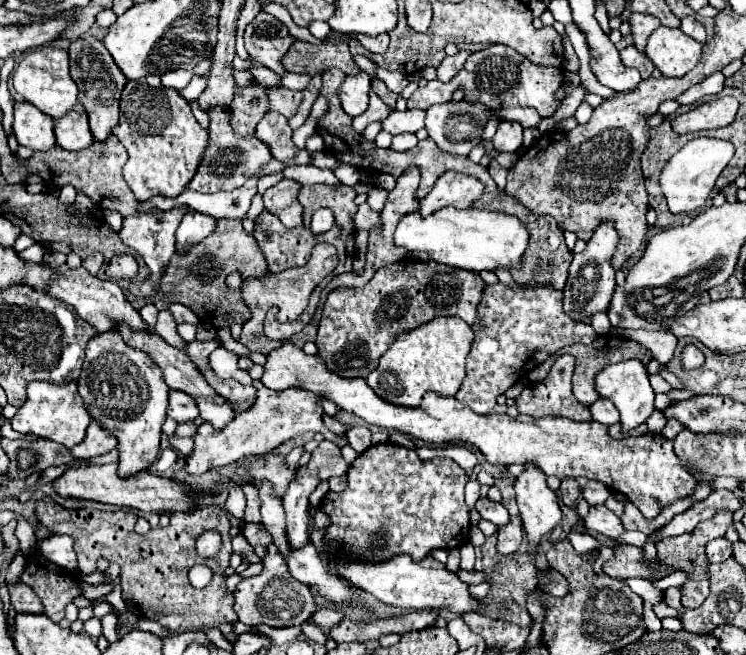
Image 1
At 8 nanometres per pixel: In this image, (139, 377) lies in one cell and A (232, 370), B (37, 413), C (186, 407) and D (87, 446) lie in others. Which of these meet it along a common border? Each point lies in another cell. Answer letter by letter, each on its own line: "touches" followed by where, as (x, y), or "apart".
A: apart
B: touches (82, 402)
C: touches (168, 402)
D: touches (107, 430)

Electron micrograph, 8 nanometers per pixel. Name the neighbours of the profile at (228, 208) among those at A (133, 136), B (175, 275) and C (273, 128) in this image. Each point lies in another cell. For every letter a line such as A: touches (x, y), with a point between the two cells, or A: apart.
A: touches (163, 196)
B: touches (229, 218)
C: touches (281, 160)

